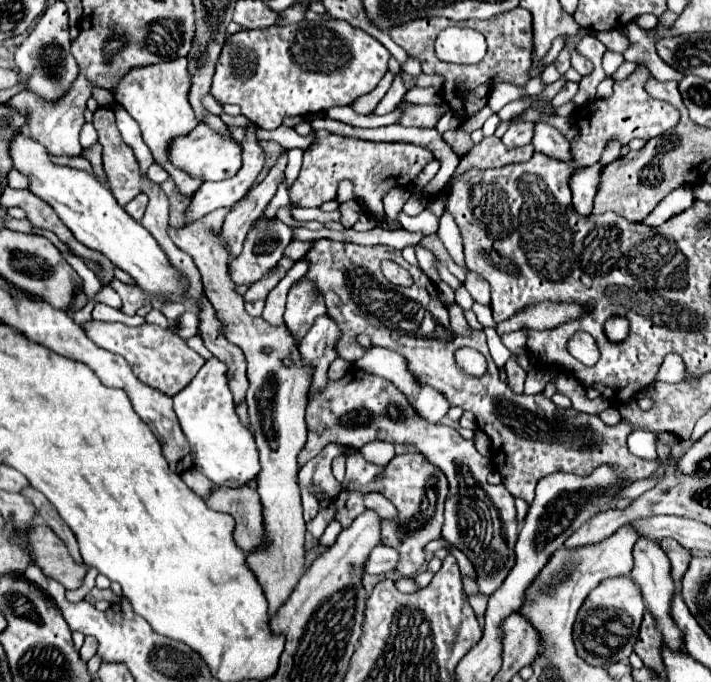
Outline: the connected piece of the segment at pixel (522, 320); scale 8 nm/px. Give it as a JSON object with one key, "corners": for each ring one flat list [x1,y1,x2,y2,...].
{"corners":[[539,302,537,306,529,306,529,310,521,310,521,314,515,314,515,318,497,324,497,332,503,334,513,330,523,330,525,326,533,330,549,330,553,326,561,326,561,322,571,322,573,318,581,318,581,314,585,314,585,306]]}

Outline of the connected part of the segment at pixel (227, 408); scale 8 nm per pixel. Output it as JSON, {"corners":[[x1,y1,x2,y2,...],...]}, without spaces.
{"corners":[[217,358,207,360,197,376,173,398,173,404,181,430,191,444,191,456,199,472,203,472,217,486,229,488,247,486,257,478,257,474,261,472,259,450,253,430,247,428,235,412,233,394,227,386,225,362]]}

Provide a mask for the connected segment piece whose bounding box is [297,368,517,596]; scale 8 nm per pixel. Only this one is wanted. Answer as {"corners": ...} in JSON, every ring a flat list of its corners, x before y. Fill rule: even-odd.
{"corners":[[351,368,341,380,329,380,321,392,311,394,305,422,307,442,297,456,299,466,315,458,331,442,359,450,373,440,383,440,391,444,413,444,429,462,439,466,449,480,443,538,449,540,473,562,477,586,483,594,491,596,497,588,501,588,509,570,515,566,515,498,503,484,493,486,487,482,491,462,475,450,471,440,463,440,455,428,425,422,413,410,405,394,401,394,401,390,393,386,393,382,381,376,367,374,359,368],[351,412,353,416,349,416]]}

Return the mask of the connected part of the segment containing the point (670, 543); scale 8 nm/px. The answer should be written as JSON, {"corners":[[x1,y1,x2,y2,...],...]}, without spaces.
{"corners":[[663,538,661,542,661,548,663,552,669,556,671,560,671,576,675,582,681,580,681,576,685,574,687,566,689,566,689,558,691,558,691,552,685,550,683,546,679,546,677,540,671,540,671,538]]}

